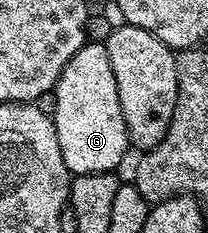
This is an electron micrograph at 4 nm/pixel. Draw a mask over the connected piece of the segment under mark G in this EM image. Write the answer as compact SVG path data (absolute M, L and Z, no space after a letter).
M83 43L72 61L64 65L64 73L60 73L52 92L53 99L56 137L60 141L60 153L64 153L64 165L71 176L117 172L132 144L124 125L120 93L116 93L116 77L112 74L112 61L108 61L105 43Z

